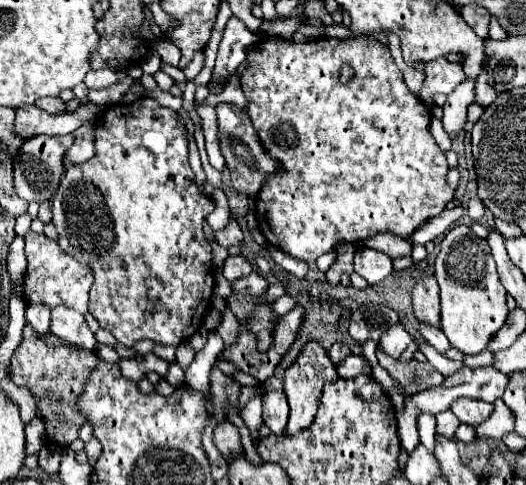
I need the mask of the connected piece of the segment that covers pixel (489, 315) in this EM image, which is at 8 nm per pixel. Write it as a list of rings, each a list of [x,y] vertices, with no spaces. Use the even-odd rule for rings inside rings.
[[[456,225],[450,229],[440,243],[434,277],[440,285],[442,331],[450,339],[452,347],[460,349],[466,355],[484,351],[508,315],[506,289],[500,283],[496,263],[486,239],[478,239],[466,225]]]

